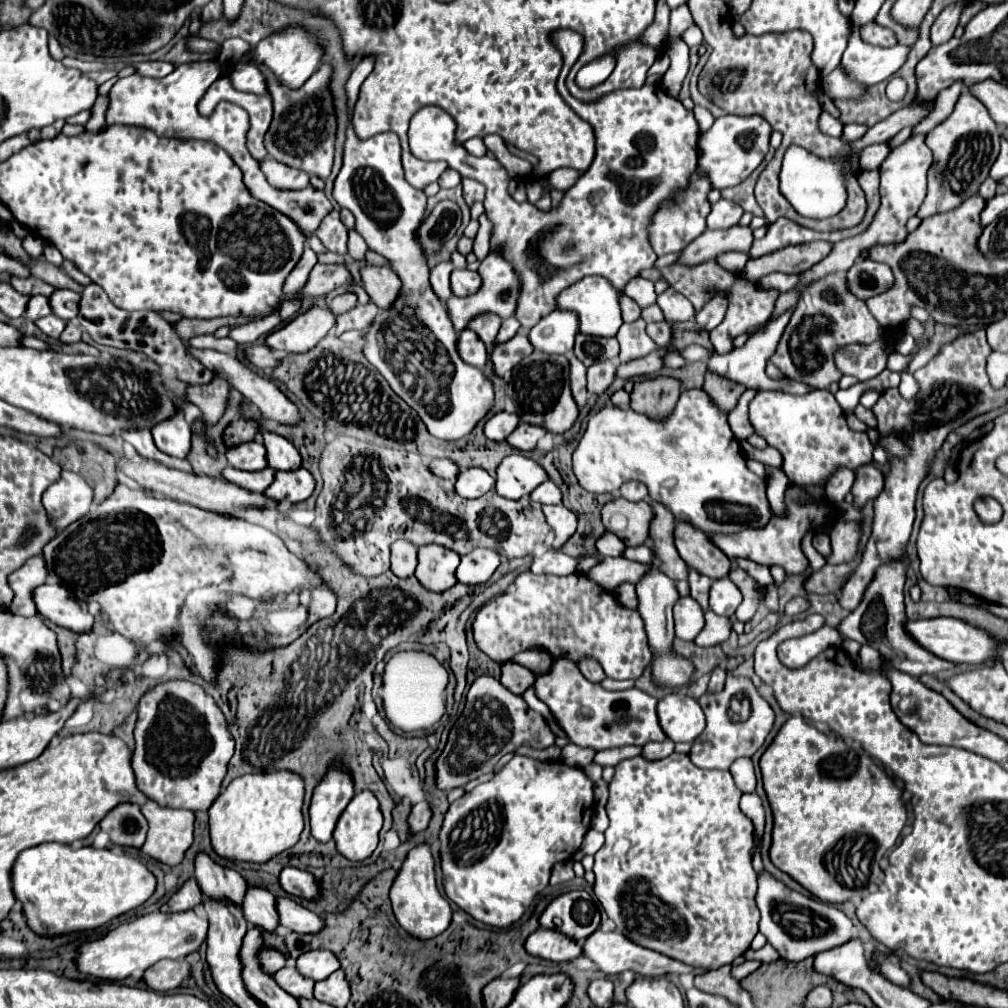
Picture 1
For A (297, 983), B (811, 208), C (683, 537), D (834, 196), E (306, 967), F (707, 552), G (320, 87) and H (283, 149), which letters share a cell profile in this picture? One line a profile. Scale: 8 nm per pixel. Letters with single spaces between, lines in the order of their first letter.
A
B D
C F
E
G H

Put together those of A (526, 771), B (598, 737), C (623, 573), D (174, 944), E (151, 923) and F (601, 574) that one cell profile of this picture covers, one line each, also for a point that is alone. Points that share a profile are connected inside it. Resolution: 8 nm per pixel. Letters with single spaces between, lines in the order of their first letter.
A
B
C F
D E

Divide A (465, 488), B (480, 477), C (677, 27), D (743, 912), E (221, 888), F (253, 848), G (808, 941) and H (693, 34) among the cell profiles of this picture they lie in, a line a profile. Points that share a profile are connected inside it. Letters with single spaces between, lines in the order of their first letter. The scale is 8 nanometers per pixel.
A B
C
D
E
F
G
H

